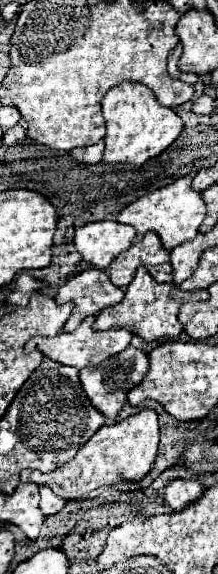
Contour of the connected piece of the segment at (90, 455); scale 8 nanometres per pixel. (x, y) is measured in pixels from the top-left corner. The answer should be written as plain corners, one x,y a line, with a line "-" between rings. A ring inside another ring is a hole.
141,409
139,413
135,413
123,421
103,425
77,451
77,455
71,461
67,461
65,465
61,465
49,473
25,469
21,473
21,479
33,481
33,483
43,483
43,485
51,487
51,491
63,499
83,499
83,497
87,497
89,491
93,491
101,485
113,485
123,479
141,481
153,467
157,445
159,445
157,413
153,409

